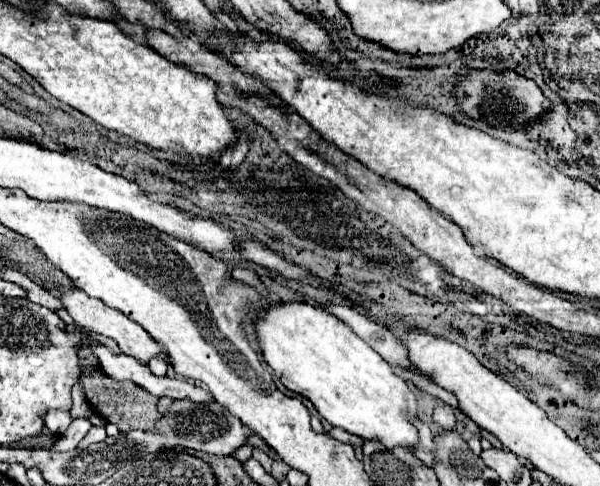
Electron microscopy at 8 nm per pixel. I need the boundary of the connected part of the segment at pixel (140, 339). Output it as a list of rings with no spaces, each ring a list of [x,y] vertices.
[[[59,287],[59,293],[61,293],[59,299],[61,299],[63,307],[69,311],[69,315],[75,319],[77,325],[89,329],[91,333],[97,333],[97,335],[103,335],[103,337],[113,339],[113,341],[119,345],[119,349],[121,349],[123,353],[137,357],[141,363],[149,363],[149,359],[151,359],[153,355],[163,355],[163,359],[167,359],[167,355],[165,355],[165,353],[161,351],[161,347],[149,337],[149,333],[147,333],[141,325],[137,325],[137,323],[133,323],[131,319],[127,319],[121,311],[117,311],[117,309],[113,309],[113,307],[107,307],[103,301],[99,301],[99,299],[95,299],[95,297],[89,297],[87,293],[83,293],[83,291],[77,289],[77,287],[69,287],[69,289],[61,289],[61,287]]]

